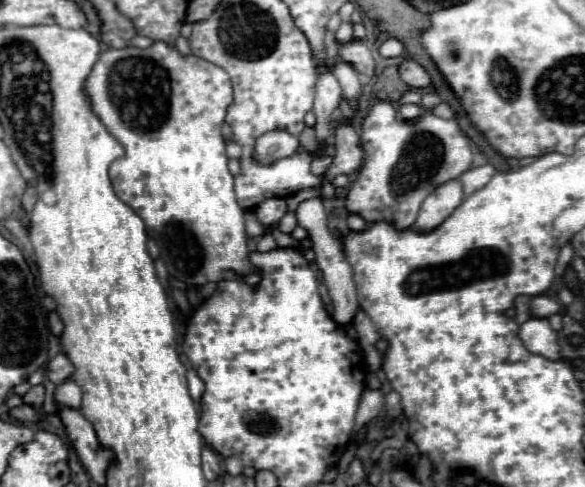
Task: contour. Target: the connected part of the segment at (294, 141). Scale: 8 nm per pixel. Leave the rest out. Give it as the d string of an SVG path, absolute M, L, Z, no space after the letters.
M269 131L255 143L253 157L261 165L269 165L283 157L291 157L299 147L299 139L287 131Z

